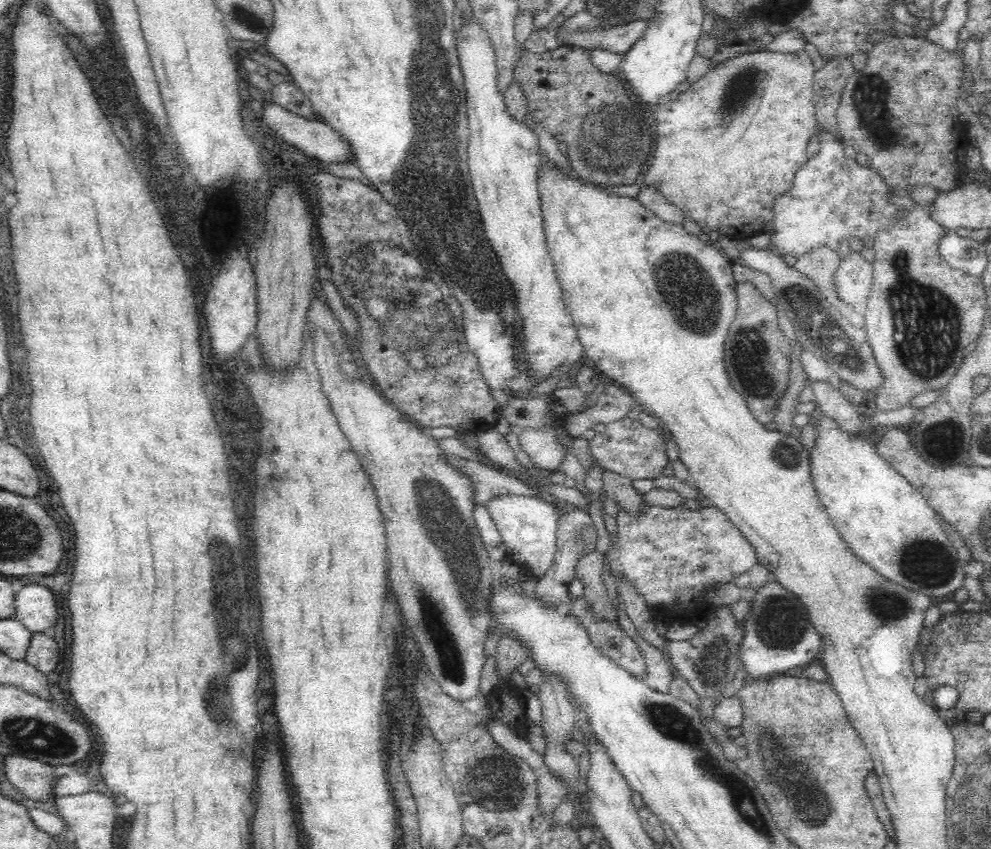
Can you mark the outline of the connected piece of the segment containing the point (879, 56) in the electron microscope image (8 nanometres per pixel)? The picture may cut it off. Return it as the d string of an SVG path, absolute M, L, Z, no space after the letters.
M904 36L904 38L888 37L880 43L875 44L874 48L869 52L865 66L860 70L855 70L852 76L849 76L847 83L842 91L841 104L837 109L838 128L841 132L840 141L844 146L853 146L854 150L862 155L866 155L870 159L870 166L874 169L884 180L894 195L907 195L909 190L914 185L928 184L941 191L949 191L956 186L959 186L960 179L964 168L966 168L964 161L964 145L968 135L965 128L960 121L960 110L958 108L957 92L961 83L961 64L963 61L964 52L958 50L956 53L946 52L938 44L929 42L926 37Z

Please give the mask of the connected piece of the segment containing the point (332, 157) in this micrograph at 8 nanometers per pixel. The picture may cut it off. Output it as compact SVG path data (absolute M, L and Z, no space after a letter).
M266 100L264 103L263 121L266 123L276 135L286 140L290 145L295 146L298 150L303 151L311 162L320 161L326 164L336 164L336 162L354 162L350 145L346 143L346 139L338 131L334 131L330 125L324 121L316 121L303 118L290 112L273 102Z

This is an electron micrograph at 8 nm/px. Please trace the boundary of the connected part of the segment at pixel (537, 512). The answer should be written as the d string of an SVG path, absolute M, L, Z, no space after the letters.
M505 495L485 505L507 548L507 558L519 567L527 568L535 578L544 576L552 566L557 551L558 508L542 499Z

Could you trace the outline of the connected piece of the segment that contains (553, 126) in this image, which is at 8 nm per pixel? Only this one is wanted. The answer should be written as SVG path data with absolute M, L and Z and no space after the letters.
M571 44L542 53L530 52L521 45L521 52L521 57L515 64L513 80L521 86L528 103L528 112L535 119L534 123L542 124L558 141L558 149L568 158L573 172L583 182L595 186L631 185L638 182L654 152L652 124L644 118L644 112L649 113L650 110L636 96L628 96L630 90L626 90L617 72L600 71L592 63L590 52Z

